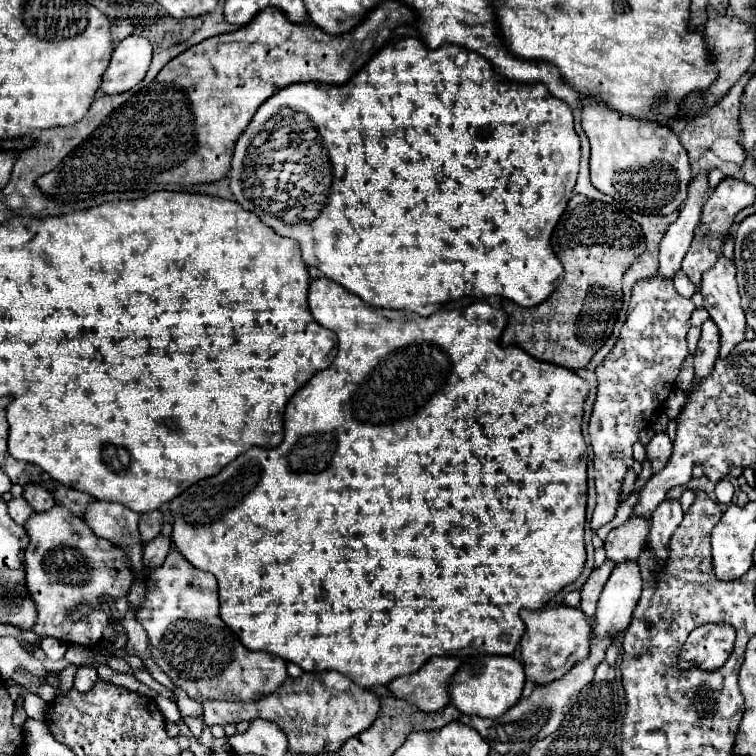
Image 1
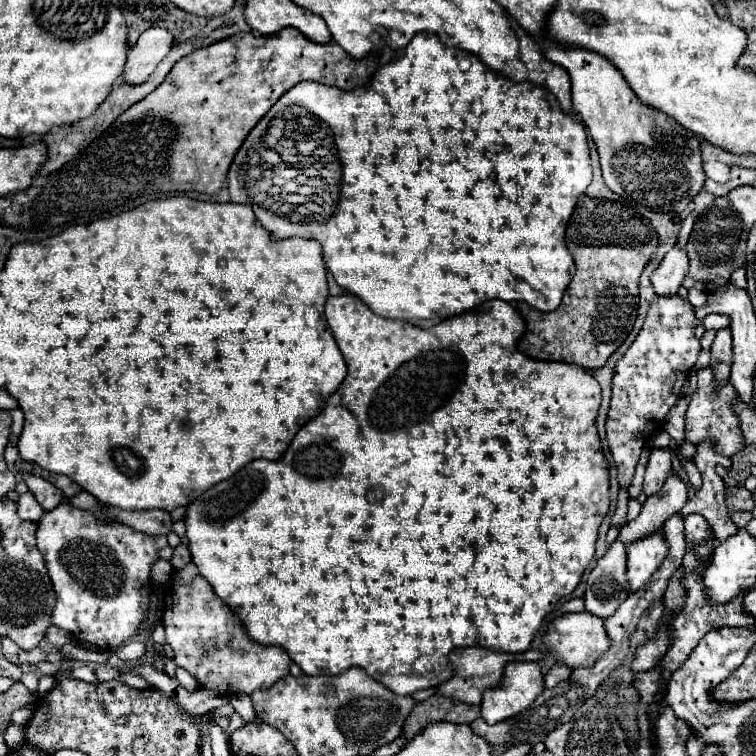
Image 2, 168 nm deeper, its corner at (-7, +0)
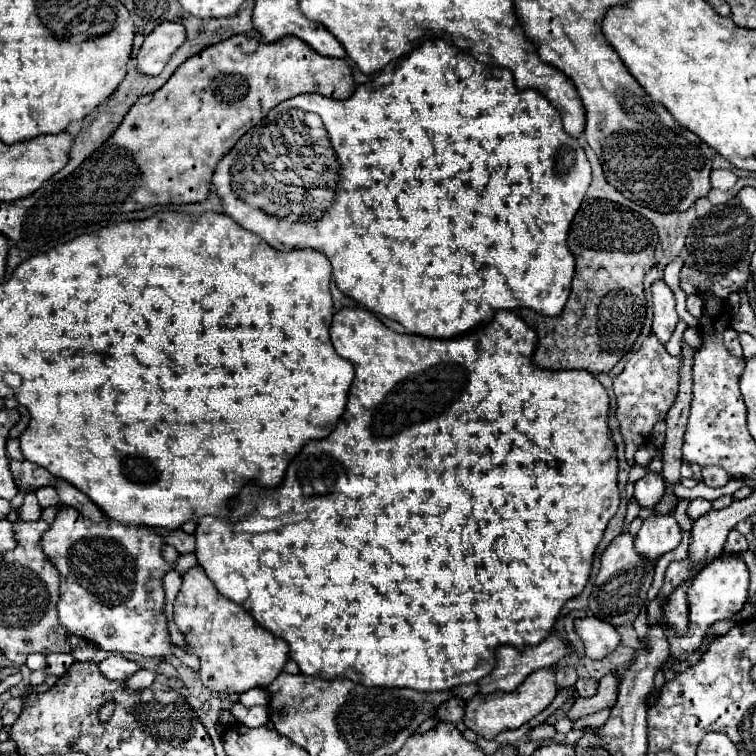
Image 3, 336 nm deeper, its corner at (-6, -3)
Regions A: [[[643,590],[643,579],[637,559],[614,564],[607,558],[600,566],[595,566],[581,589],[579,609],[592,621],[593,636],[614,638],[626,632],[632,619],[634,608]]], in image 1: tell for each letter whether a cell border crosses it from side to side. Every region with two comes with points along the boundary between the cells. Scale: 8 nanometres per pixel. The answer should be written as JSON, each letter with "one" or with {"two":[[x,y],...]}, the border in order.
{"A":{"two":[[615,564],[599,594],[592,620]]}}

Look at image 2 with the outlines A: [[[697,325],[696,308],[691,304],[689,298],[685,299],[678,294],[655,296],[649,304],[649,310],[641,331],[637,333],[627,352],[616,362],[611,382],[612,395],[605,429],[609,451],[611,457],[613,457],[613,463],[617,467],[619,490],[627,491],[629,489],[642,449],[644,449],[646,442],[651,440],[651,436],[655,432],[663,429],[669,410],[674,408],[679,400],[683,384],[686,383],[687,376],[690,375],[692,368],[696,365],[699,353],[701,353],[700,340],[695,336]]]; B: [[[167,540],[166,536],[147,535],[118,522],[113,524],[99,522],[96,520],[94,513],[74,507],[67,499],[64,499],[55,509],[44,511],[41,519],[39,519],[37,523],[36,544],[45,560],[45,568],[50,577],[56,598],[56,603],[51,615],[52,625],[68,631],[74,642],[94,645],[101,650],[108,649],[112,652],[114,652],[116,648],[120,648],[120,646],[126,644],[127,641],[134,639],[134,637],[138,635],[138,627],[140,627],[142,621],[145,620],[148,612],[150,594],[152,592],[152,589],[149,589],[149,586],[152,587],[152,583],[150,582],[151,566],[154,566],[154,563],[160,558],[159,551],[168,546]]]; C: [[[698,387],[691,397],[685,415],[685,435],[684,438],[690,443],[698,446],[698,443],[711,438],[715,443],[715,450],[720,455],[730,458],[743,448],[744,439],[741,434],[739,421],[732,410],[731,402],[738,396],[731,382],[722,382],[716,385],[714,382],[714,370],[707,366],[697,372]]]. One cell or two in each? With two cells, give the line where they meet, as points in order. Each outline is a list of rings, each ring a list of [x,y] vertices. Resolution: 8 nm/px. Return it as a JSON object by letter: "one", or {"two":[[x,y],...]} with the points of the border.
{"A":"one","B":"one","C":"one"}

